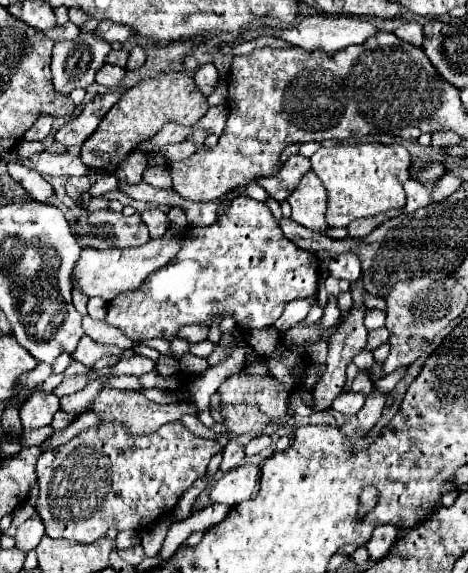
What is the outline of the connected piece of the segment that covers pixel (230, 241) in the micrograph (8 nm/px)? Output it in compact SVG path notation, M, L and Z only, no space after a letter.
M238 196L230 202L226 212L212 226L192 226L182 238L178 256L146 278L136 292L116 296L108 304L106 322L120 328L132 342L150 338L176 338L176 332L186 324L212 326L218 316L234 316L240 330L256 330L272 326L288 302L306 298L318 292L318 258L308 250L300 250L280 230L270 208L264 202L248 196Z

